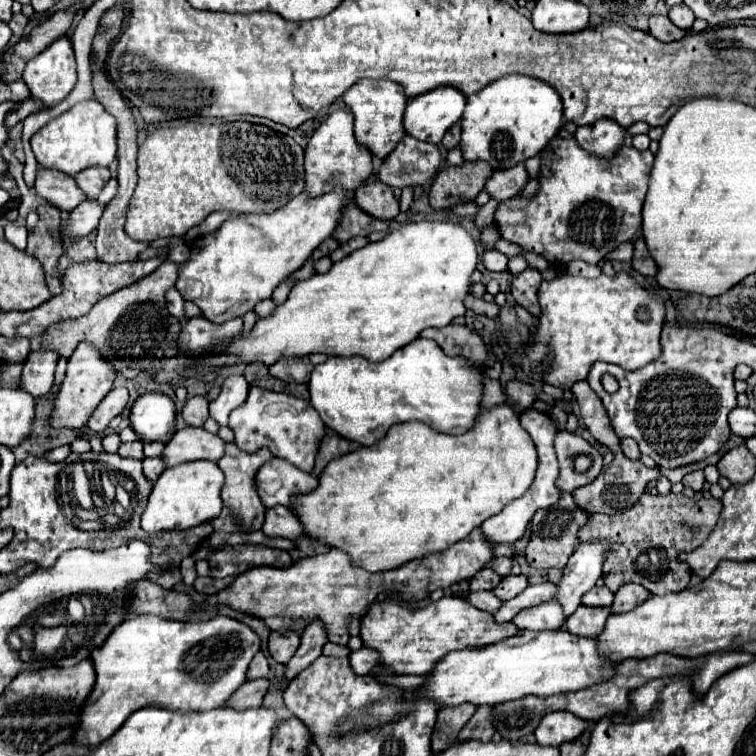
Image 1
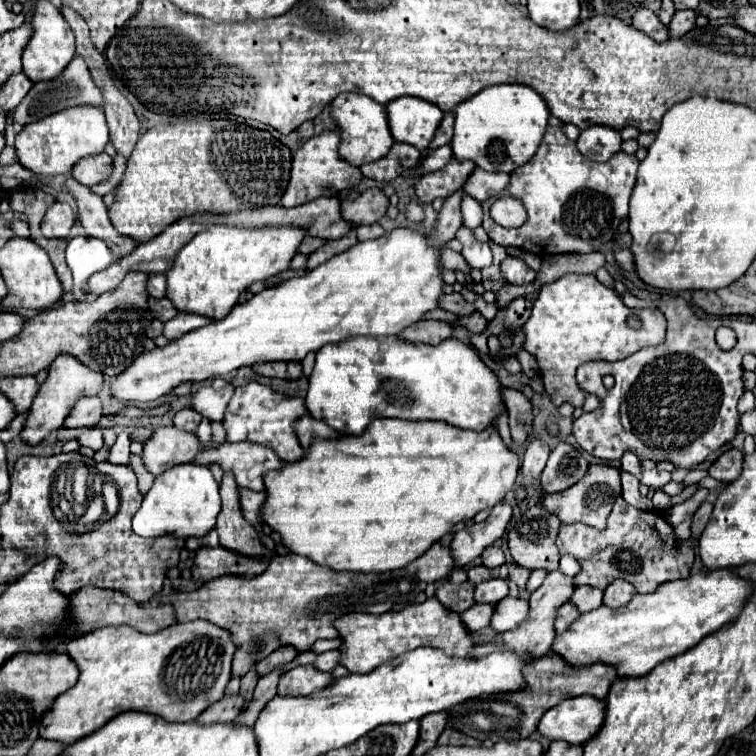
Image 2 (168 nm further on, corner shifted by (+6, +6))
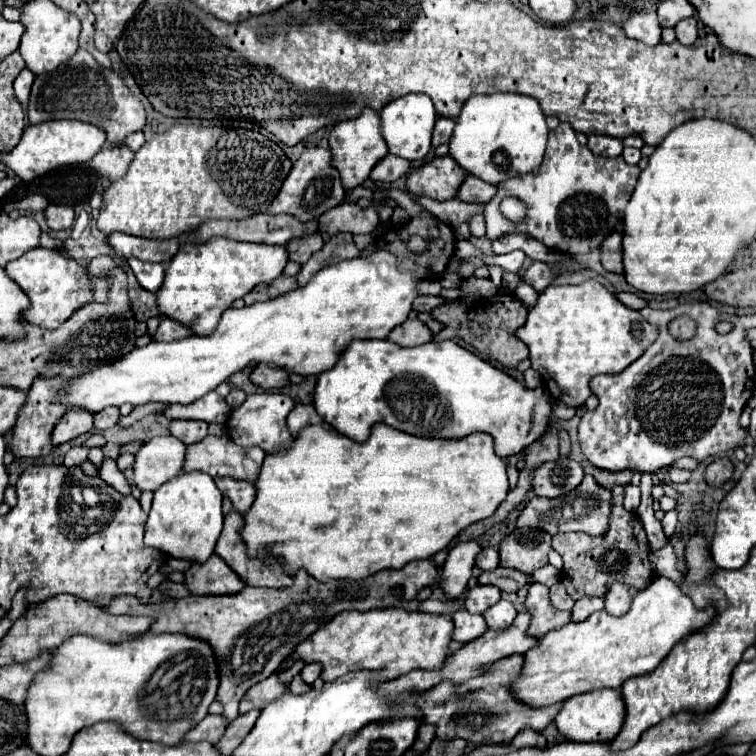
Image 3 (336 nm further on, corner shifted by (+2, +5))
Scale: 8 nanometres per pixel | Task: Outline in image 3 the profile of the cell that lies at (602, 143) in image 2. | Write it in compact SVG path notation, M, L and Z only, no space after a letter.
M591 134L587 148L589 148L595 156L615 158L615 156L621 156L621 152L623 152L623 142L621 142L619 138L613 138L613 136Z

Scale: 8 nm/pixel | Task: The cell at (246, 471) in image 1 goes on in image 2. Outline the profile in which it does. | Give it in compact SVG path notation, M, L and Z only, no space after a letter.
M233 473L223 475L221 483L221 499L223 507L217 517L217 533L219 533L219 545L223 545L229 551L237 551L239 555L249 555L249 557L261 557L269 553L255 531L255 527L245 521L241 515L239 507L239 493L237 493L237 483L233 479Z

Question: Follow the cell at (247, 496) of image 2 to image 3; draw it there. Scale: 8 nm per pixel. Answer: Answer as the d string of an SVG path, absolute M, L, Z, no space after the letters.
M219 478L215 482L217 482L219 490L231 498L237 512L245 514L251 508L251 504L255 502L257 488L249 482L241 482L241 480L233 480L233 478Z

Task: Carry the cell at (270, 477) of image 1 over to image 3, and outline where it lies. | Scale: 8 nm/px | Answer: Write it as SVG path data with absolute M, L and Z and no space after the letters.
M205 436L201 442L195 442L187 448L185 456L185 472L201 470L213 478L233 478L233 480L245 480L245 482L257 482L257 477L261 470L261 464L265 460L265 452L259 446L243 448L237 446L231 438L217 438L217 436Z

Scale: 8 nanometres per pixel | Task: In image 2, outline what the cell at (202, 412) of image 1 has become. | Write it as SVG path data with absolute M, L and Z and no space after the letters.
M187 407L187 409L181 409L175 417L173 417L173 425L181 431L189 431L189 433L195 433L195 429L199 427L201 423L201 415L195 413L195 409Z

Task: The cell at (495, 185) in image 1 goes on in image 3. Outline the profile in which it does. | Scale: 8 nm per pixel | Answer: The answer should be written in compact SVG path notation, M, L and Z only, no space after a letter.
M467 176L463 186L457 192L457 198L463 202L479 202L485 204L497 194L497 188L477 176Z

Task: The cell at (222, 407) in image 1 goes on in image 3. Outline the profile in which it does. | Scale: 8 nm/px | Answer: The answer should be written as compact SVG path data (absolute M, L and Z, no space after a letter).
M215 390L201 396L197 402L191 404L171 404L165 410L165 416L171 420L205 420L205 422L217 422L225 424L231 414L231 408L227 406L225 398L219 396Z

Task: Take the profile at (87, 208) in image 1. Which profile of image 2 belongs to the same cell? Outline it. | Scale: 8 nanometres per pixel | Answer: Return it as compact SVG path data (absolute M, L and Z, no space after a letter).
M55 201L41 223L41 231L45 233L45 237L53 237L53 239L69 239L71 229L75 225L75 215L73 209L69 207L69 203L59 203Z

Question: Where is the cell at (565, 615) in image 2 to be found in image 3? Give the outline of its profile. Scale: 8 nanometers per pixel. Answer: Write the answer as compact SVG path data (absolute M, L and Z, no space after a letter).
M537 582L531 584L525 606L533 616L533 622L529 626L529 634L535 638L543 638L547 632L559 630L571 622L571 612L557 610L551 606L549 588L543 584Z

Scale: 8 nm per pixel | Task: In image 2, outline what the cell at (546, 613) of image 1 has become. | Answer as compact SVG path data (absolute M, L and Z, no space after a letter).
M507 595L507 597L503 597L503 599L497 603L489 625L491 625L497 633L503 633L503 631L509 631L509 629L517 627L521 621L525 621L527 615L529 615L529 605L527 605L527 601Z

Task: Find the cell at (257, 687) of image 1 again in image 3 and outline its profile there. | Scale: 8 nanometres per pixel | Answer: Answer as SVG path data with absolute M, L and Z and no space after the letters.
M209 714L203 722L199 722L193 730L189 730L189 734L185 734L187 742L199 742L199 740L207 740L211 744L217 744L225 732L225 728L229 726L229 722L225 720L225 716L221 714Z

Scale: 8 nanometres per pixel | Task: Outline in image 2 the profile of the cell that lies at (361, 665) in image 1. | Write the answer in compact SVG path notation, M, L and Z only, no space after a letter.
M325 651L321 655L317 655L313 667L319 671L331 671L333 667L339 665L339 651Z

